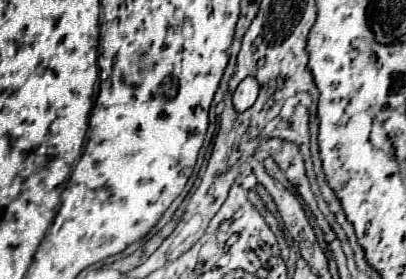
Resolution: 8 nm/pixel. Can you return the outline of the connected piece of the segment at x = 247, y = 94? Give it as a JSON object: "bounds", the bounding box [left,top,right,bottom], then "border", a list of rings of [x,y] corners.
{"bounds":[233,77,259,113],"border":[[[245,77],[233,91],[233,105],[237,113],[247,111],[255,103],[257,95],[259,95],[259,83],[253,77]]]}

